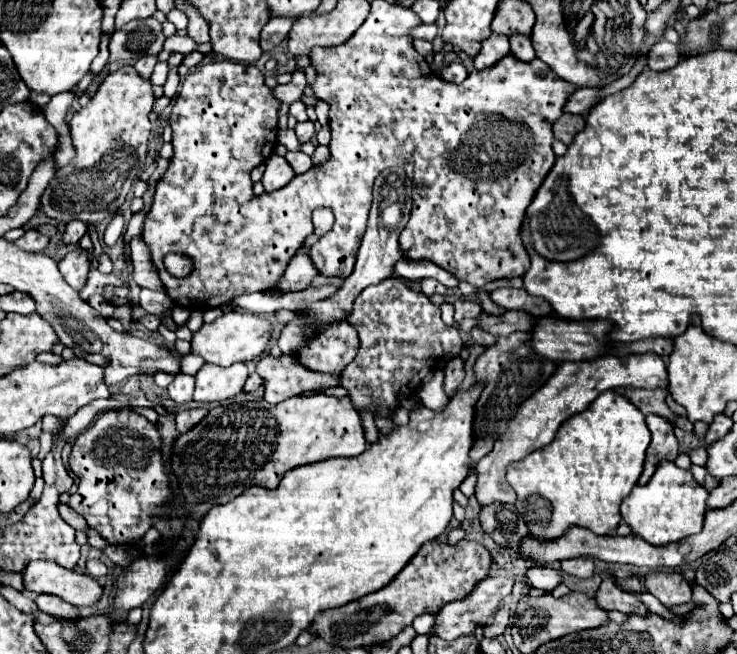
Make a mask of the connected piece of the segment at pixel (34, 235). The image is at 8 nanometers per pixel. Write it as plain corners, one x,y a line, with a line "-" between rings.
31,229
23,235
23,249
27,249
27,251
43,251
47,247
47,243
49,243
49,237
41,235
39,231

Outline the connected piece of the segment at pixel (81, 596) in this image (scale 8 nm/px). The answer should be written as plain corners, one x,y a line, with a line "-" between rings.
33,561
33,565
23,571
23,585
35,593
57,595
77,607
95,605
103,595
103,587
91,575
59,569
59,565
51,565
51,561

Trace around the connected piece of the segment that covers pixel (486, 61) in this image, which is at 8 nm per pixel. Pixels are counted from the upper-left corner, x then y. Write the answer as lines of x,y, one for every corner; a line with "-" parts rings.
495,33
489,37
489,41
483,41
483,49
473,59
473,65
477,71
483,71
487,67
497,65
503,57
509,53
509,39
507,37
495,37

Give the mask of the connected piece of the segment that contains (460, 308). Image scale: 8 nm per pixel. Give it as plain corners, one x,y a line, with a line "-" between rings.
459,299
453,305
455,305
455,321
457,323
461,319
465,319
465,317
477,317
481,313
481,305
475,303
475,301
463,301
463,299

